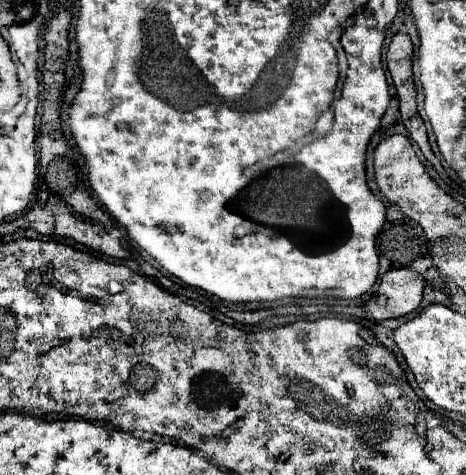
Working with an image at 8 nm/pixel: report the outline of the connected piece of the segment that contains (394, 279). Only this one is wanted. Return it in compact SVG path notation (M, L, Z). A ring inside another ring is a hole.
M402 267L402 269L392 269L382 277L378 295L386 295L388 299L386 309L388 311L396 309L396 317L402 317L420 307L424 287L426 279L420 273Z

